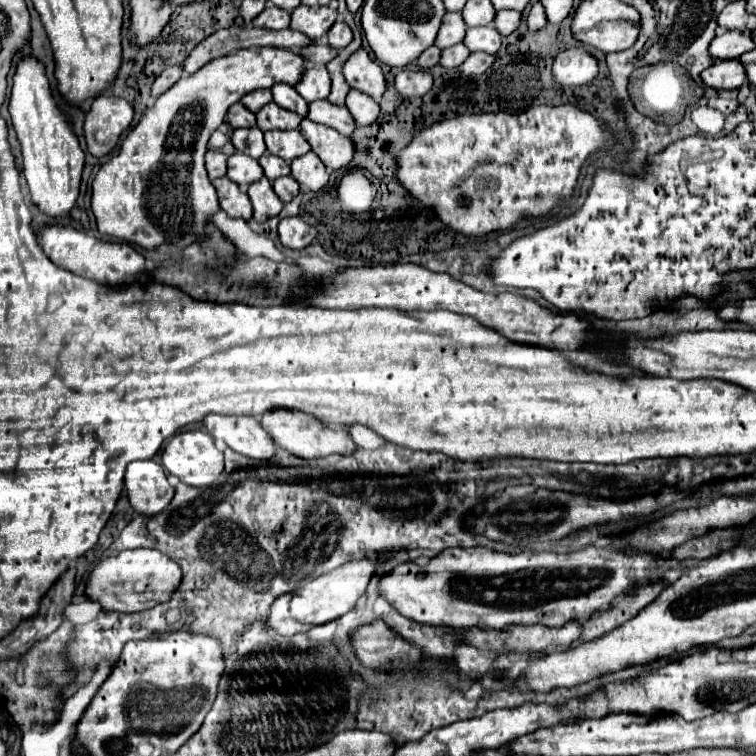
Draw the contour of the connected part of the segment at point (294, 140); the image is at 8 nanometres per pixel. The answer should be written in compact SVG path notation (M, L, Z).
M294 129L294 131L266 131L264 143L268 147L268 153L278 155L286 161L292 161L292 159L310 151L308 141L302 137L302 133L298 129Z

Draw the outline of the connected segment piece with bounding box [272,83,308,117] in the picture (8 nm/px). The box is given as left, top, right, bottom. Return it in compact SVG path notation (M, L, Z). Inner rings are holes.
M278 83L272 87L272 95L274 95L274 103L288 109L288 111L294 111L302 117L306 117L306 109L308 109L308 103L296 93L294 87L286 85L286 83Z

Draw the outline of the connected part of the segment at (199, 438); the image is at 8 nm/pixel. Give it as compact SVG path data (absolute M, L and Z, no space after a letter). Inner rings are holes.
M202 429L176 433L162 453L162 463L170 475L178 477L182 483L192 485L192 487L208 487L224 471L224 455L216 449L214 439Z

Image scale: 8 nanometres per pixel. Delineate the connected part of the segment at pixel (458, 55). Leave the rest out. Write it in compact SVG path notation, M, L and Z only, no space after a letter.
M458 43L458 45L448 47L448 49L442 51L442 55L440 55L440 65L446 67L446 69L456 69L456 67L460 67L460 65L466 61L468 55L470 55L470 51L468 51L462 43Z

